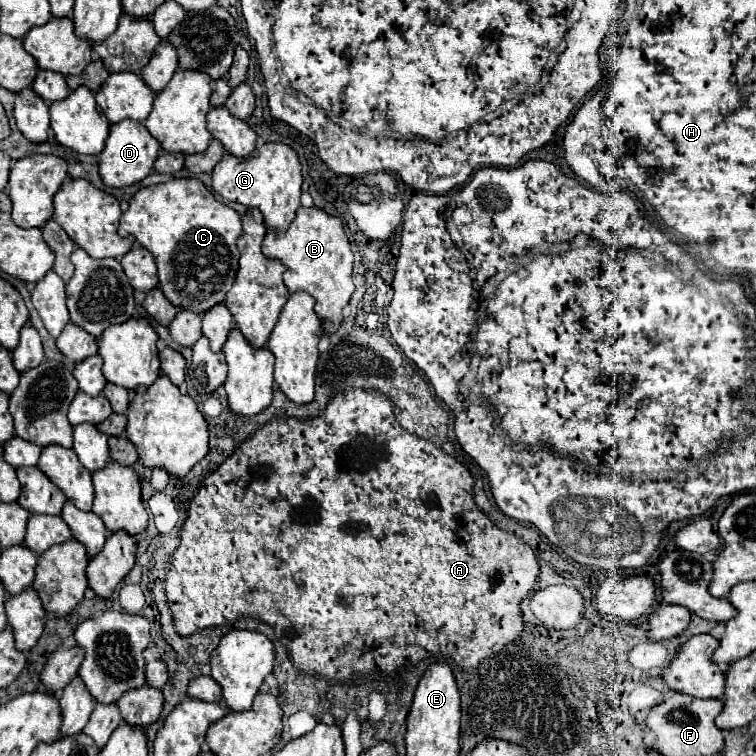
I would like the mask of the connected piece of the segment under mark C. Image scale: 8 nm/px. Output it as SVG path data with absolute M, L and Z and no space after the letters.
M182 178L182 180L172 180L168 184L156 184L138 190L130 200L128 210L120 218L118 234L126 236L126 232L132 234L136 242L140 242L140 246L154 256L158 266L160 290L176 308L204 314L210 308L224 302L226 292L232 288L238 272L236 240L242 234L242 220L238 212L218 202L216 196L200 180Z

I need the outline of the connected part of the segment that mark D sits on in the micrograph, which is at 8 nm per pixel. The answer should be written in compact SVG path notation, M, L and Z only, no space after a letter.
M124 120L118 124L110 126L110 134L106 138L106 146L102 150L102 154L98 156L98 172L100 178L106 186L110 188L124 188L124 186L132 186L140 180L144 180L154 166L154 160L160 154L160 144L156 138L152 138L152 134L134 120Z

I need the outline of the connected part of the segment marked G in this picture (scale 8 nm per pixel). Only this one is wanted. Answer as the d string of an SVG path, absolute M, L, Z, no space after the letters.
M264 144L244 160L224 154L212 170L212 190L218 196L240 202L246 208L258 208L264 216L264 226L276 232L284 232L294 220L294 214L300 208L300 186L300 162L296 152L286 144Z

